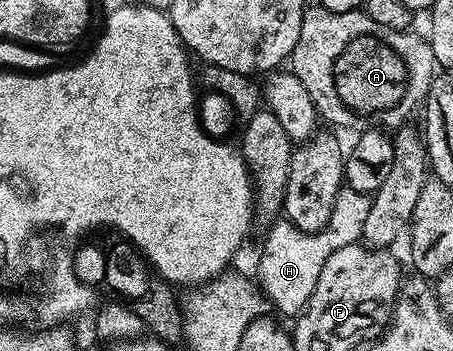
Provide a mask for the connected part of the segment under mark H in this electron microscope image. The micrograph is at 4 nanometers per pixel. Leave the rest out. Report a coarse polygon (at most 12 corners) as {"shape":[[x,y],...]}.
{"shape":[[343,186],[328,224],[276,219],[257,284],[274,311],[298,317],[329,254],[362,241],[368,193]]}

